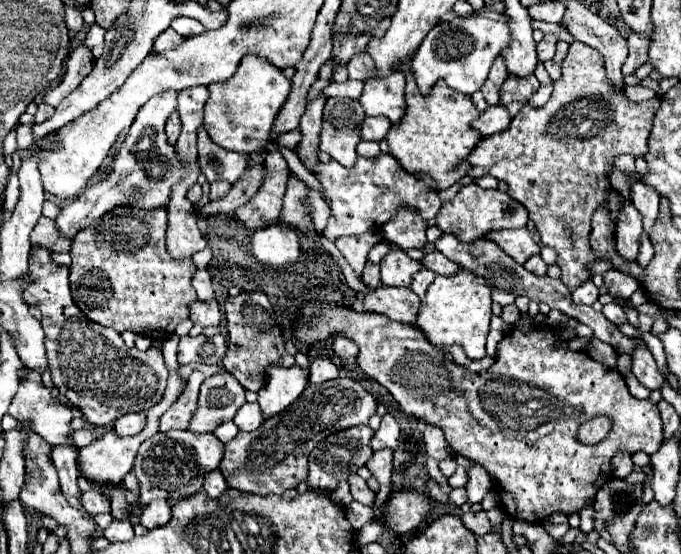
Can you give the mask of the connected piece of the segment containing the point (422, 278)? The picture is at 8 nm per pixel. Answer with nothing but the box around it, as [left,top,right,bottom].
[412,268,436,298]

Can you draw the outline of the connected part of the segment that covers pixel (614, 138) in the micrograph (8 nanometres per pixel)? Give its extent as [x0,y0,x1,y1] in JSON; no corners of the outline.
[470,42,660,290]

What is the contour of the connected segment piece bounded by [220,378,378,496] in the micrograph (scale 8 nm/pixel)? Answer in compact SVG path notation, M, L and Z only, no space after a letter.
M334 378L328 380L320 386L306 386L304 394L300 394L300 398L288 406L288 410L284 410L284 414L276 414L268 420L264 420L260 424L258 430L254 432L238 432L238 436L230 442L226 442L226 452L224 458L220 462L220 472L224 474L226 482L230 488L242 490L242 492L250 492L250 494L282 494L288 488L296 488L300 482L306 482L308 476L308 456L312 452L312 448L328 434L334 434L336 430L344 430L344 428L352 428L352 426L360 426L360 424L368 424L368 418L372 414L376 414L376 398L362 388L360 382L352 380L352 378Z

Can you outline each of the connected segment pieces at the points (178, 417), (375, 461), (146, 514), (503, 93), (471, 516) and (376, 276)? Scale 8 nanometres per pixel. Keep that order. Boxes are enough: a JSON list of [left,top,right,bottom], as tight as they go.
[[160,370,204,432],[366,450,392,502],[140,502,170,530],[500,76,540,104],[462,512,490,536],[362,264,380,290]]

